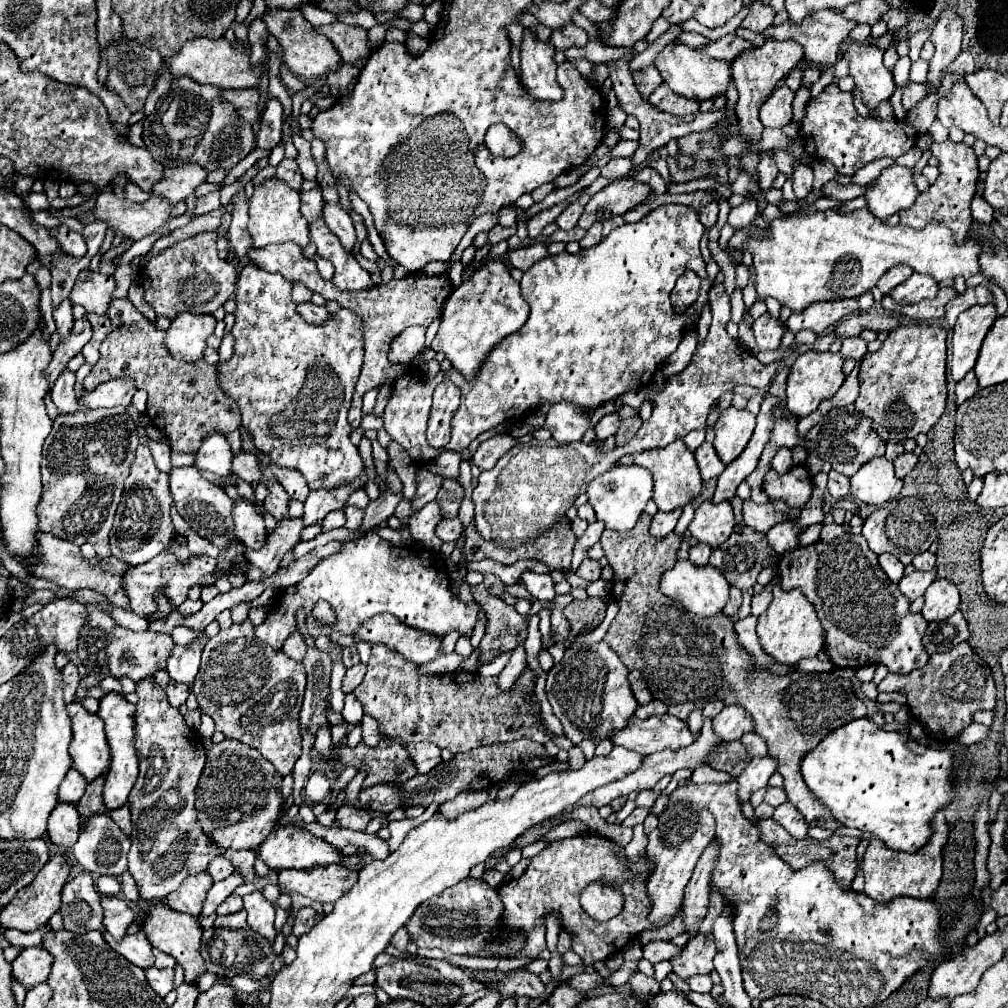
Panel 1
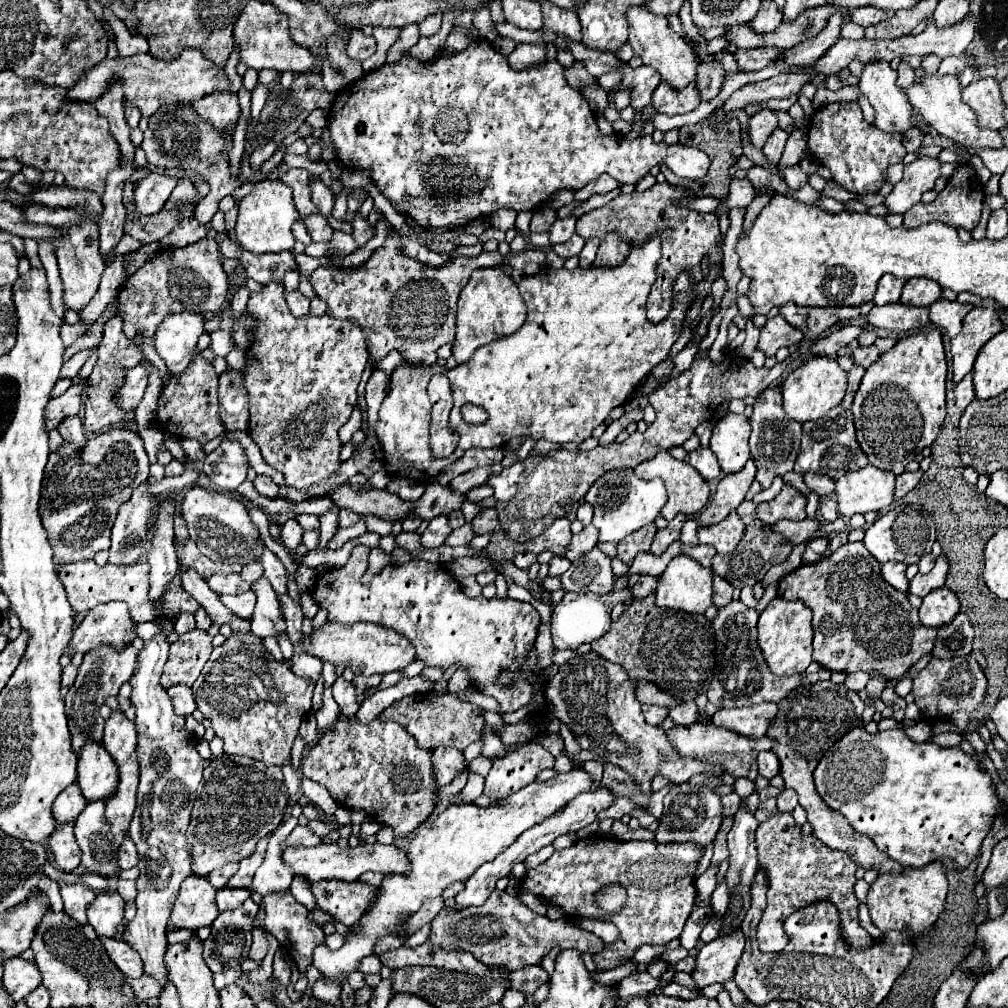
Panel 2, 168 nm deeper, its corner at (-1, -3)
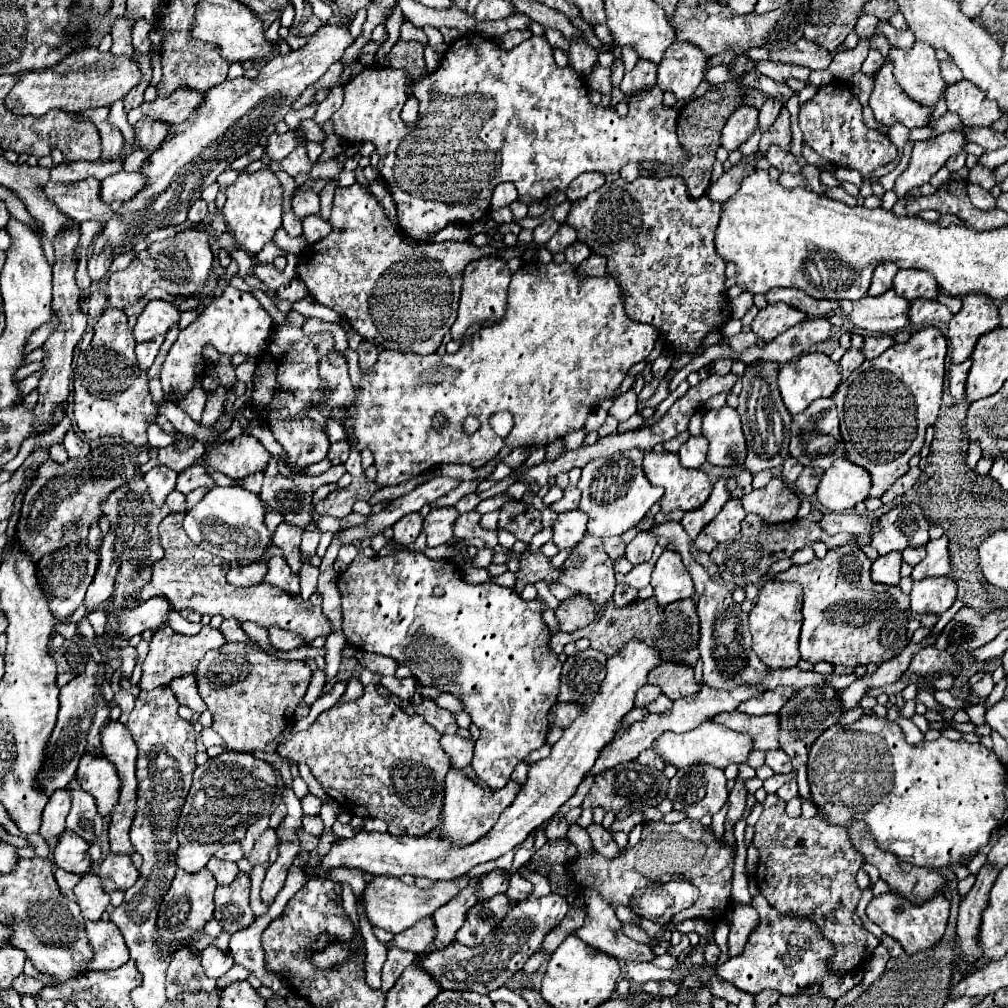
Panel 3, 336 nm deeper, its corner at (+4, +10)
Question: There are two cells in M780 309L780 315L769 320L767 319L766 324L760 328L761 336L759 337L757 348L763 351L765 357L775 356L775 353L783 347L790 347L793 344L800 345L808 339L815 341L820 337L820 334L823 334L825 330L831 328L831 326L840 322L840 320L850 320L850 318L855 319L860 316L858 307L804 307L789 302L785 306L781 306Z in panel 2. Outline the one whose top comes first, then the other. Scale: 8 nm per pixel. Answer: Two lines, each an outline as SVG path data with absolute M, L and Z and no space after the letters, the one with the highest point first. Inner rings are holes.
M793 302L780 307L780 315L797 330L803 332L805 340L815 341L835 323L860 316L858 307L804 307Z
M778 315L767 319L761 329L758 350L763 351L765 357L775 356L781 348L790 347L793 344L800 345L805 341L803 332L791 326L784 316Z

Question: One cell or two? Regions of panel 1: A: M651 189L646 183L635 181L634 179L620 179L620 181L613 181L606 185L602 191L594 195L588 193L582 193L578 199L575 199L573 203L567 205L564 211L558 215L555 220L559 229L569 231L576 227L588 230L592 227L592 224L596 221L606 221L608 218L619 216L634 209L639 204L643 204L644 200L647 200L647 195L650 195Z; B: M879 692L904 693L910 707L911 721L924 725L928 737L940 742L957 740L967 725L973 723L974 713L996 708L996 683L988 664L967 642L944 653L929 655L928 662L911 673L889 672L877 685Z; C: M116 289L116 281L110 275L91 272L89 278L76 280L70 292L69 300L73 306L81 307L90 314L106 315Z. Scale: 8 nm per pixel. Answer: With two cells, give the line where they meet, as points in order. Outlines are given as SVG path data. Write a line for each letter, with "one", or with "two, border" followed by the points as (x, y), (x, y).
A: two, border (592, 195), (579, 216), (577, 226)
B: one
C: one

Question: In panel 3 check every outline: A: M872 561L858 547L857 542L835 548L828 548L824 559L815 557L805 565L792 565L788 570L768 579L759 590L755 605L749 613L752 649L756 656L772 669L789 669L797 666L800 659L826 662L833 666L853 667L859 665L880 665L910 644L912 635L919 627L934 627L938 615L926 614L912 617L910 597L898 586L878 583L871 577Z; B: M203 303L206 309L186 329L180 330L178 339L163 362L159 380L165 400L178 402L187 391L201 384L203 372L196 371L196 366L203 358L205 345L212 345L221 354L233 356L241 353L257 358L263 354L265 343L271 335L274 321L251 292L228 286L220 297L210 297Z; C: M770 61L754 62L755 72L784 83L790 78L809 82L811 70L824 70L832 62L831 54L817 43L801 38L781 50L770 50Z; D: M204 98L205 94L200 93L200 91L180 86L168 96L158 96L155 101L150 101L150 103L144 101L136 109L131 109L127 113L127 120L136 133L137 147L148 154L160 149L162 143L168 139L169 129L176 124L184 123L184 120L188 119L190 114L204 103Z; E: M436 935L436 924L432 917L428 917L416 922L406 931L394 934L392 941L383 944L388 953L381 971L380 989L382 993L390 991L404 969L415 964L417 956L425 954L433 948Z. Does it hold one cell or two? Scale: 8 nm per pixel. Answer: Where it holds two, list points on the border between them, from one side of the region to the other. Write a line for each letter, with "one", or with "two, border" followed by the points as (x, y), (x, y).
A: two, border (774, 579), (796, 582), (802, 588), (802, 621), (798, 637), (801, 658)
B: one
C: two, border (770, 60), (791, 62), (807, 66), (811, 69)
D: two, border (173, 125), (164, 120), (142, 117), (132, 127)
E: two, border (387, 949), (391, 946), (396, 946), (401, 949), (410, 950), (416, 956)

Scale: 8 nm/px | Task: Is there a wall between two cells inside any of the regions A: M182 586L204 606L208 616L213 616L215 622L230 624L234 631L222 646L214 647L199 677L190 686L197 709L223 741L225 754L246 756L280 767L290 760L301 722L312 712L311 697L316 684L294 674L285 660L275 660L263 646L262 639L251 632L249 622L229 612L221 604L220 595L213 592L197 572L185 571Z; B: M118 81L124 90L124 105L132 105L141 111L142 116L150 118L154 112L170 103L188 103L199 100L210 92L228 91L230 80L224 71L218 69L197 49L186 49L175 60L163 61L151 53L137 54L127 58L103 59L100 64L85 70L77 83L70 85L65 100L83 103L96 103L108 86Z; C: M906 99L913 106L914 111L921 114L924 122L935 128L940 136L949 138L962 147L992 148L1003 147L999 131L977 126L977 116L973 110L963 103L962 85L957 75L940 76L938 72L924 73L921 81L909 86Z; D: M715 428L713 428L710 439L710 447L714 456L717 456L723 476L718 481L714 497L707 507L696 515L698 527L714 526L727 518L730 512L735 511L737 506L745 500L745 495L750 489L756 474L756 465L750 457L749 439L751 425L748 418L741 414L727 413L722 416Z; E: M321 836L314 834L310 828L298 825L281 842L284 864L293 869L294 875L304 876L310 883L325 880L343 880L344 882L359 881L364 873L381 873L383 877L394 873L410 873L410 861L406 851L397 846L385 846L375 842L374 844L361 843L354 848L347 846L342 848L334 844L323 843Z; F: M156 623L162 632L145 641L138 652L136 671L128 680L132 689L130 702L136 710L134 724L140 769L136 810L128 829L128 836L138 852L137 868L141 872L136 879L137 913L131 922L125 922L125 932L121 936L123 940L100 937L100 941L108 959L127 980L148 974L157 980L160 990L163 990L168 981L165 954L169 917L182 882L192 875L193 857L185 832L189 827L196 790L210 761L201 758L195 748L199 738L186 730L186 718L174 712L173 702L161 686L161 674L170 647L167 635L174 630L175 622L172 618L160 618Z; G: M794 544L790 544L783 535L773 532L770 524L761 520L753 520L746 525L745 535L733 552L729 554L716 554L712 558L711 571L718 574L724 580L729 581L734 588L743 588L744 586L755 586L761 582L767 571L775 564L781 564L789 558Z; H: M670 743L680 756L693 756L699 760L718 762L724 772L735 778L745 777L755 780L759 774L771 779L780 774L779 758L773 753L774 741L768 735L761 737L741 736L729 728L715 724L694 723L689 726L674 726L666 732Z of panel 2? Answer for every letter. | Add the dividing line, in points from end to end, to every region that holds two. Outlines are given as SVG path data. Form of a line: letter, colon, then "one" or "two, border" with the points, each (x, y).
A: one
B: one
C: one
D: two, border (751, 458), (739, 471), (723, 475)
E: two, border (322, 843), (314, 846), (288, 847), (282, 853)
F: two, border (122, 941), (138, 954), (142, 961), (144, 973)
G: one
H: two, border (771, 751), (764, 750), (756, 756), (757, 771), (759, 773)

